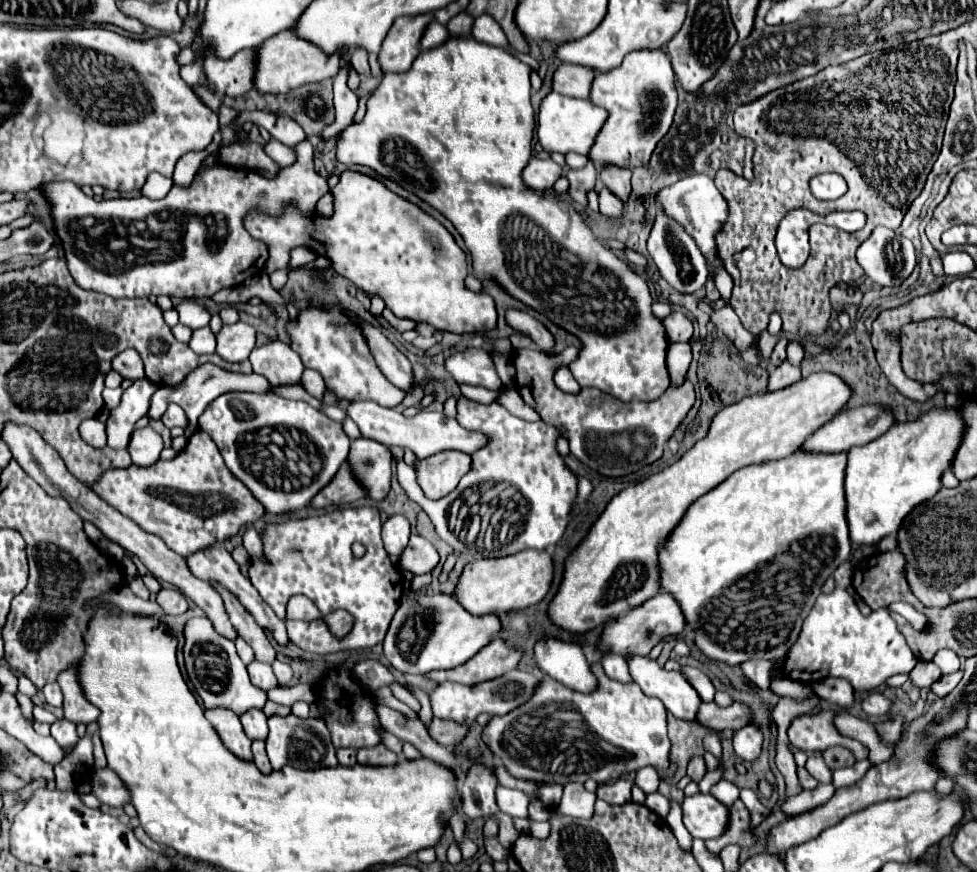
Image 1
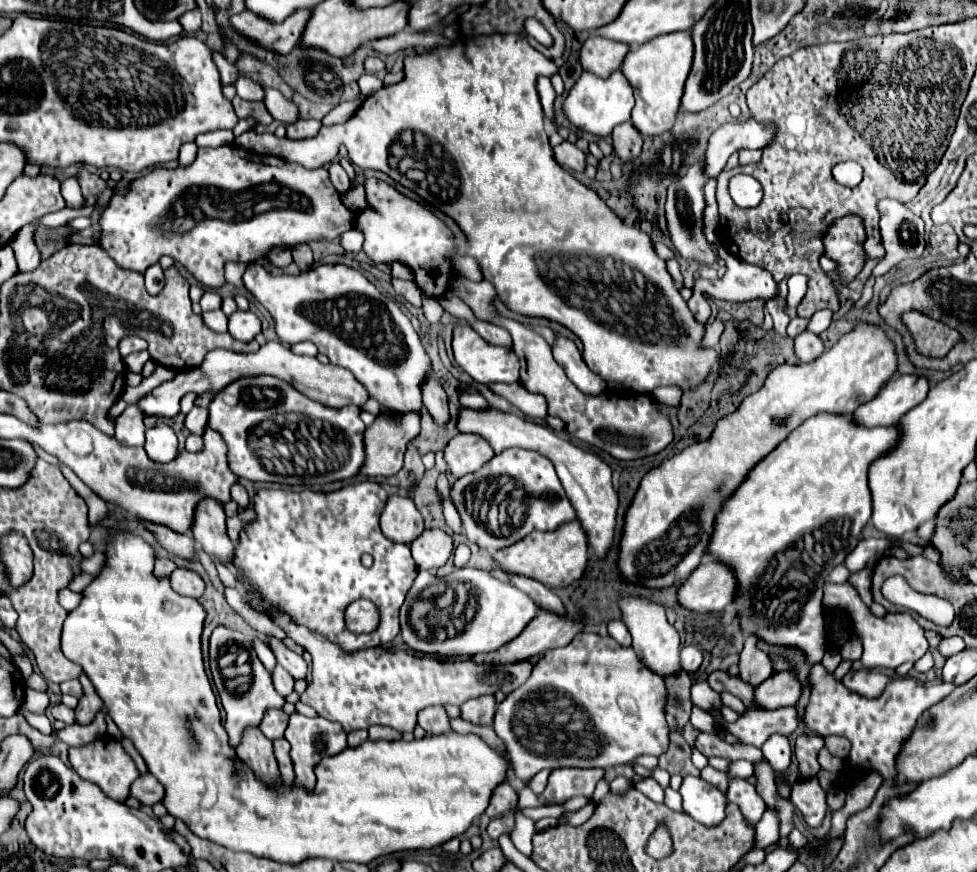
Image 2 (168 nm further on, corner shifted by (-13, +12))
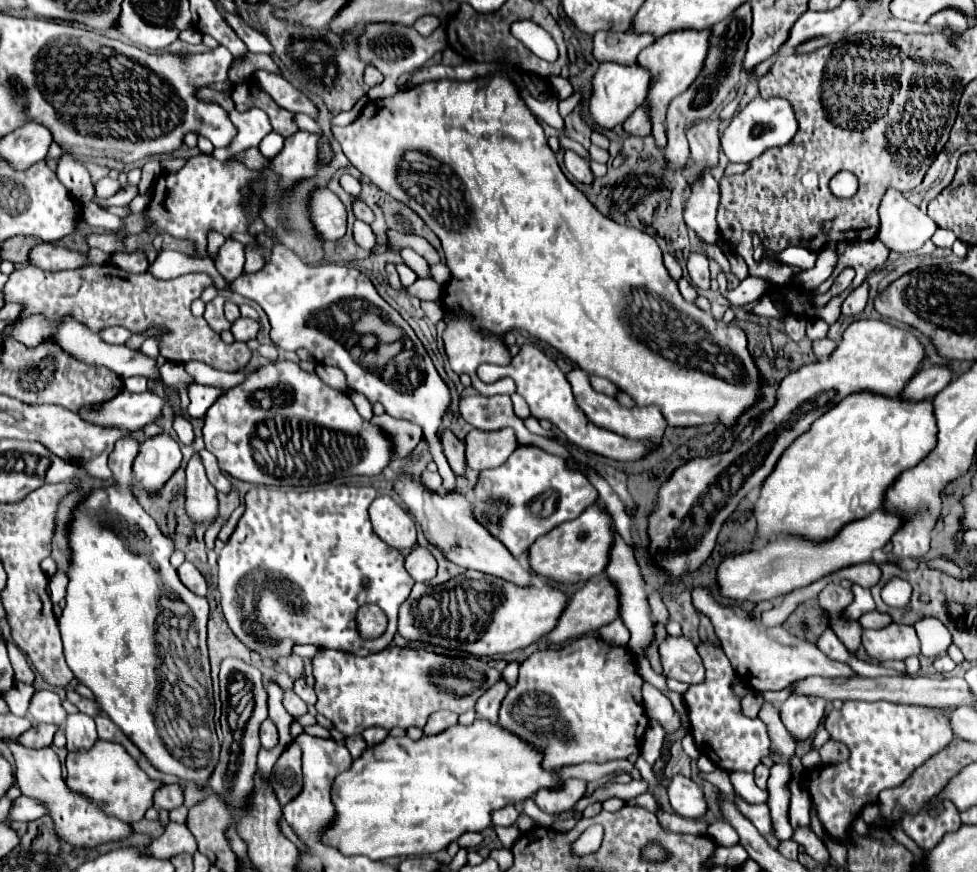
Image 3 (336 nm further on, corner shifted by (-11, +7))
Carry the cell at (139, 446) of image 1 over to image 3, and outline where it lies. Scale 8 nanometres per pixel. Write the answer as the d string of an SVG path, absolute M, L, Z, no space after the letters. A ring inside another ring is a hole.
M168 433L148 437L140 445L136 461L132 463L136 485L148 495L156 495L164 487L164 483L178 471L180 461L180 447Z

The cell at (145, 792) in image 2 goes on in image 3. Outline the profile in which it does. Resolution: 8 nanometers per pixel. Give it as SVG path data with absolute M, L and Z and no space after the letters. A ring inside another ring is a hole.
M180 783L174 785L164 785L164 789L160 789L160 793L156 793L156 801L154 807L156 809L176 809L184 803L184 787Z

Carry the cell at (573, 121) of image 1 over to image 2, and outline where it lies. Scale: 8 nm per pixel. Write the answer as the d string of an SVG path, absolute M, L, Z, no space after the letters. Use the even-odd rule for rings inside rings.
M584 72L580 76L580 80L572 86L572 90L568 92L568 96L562 104L564 116L574 128L578 128L582 132L590 132L598 138L608 136L616 124L630 120L632 108L634 108L632 86L628 84L628 80L624 80L622 72L614 72L610 78L598 78L590 72Z

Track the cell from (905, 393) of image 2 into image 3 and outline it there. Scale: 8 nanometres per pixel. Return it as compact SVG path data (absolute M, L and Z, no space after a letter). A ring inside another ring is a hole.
M930 365L922 367L916 377L908 383L908 389L900 397L904 399L932 399L952 381L952 369L948 365Z

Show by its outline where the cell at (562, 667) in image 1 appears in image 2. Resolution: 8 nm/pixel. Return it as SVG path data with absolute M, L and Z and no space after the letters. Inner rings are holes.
M508 576L508 578L512 580L512 584L516 588L526 592L542 610L558 614L558 616L566 616L568 614L564 604L562 604L562 600L550 588L546 588L544 584L540 584L536 580L530 580L530 578L524 578L524 576Z

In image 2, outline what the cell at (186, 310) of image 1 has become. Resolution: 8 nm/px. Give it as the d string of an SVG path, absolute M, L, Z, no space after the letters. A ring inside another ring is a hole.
M206 290L204 296L202 296L202 300L200 300L200 306L202 306L204 312L206 310L216 310L216 308L220 308L220 304L222 304L222 298L214 290Z

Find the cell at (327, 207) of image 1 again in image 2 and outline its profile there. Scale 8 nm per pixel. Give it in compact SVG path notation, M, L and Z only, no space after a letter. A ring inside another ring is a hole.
M353 184L351 189L341 196L343 204L351 212L355 212L358 208L365 208L368 206L366 202L364 187L362 185Z

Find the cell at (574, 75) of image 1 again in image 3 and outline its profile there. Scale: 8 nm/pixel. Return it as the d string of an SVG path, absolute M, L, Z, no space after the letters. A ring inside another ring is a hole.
M600 31L594 35L594 57L602 61L620 61L630 65L636 61L638 53L656 41L650 33L616 33Z

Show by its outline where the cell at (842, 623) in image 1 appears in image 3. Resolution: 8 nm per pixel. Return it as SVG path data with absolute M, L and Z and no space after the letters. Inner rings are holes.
M890 623L884 629L866 629L862 633L862 645L874 661L906 659L910 655L920 655L918 635L912 625Z

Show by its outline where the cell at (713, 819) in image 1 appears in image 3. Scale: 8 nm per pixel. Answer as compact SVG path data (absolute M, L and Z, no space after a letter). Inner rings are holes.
M674 775L668 783L670 807L674 813L686 819L698 819L706 813L706 801L700 787L684 775Z

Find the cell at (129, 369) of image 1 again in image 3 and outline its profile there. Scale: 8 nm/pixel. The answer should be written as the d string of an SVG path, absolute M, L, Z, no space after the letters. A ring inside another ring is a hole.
M108 327L108 329L100 329L100 337L104 337L104 341L108 341L110 345L124 345L130 333L128 329L122 329L122 327Z

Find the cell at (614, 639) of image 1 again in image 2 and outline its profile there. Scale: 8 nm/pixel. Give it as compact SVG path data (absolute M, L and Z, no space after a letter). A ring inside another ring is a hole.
M718 562L700 564L676 592L678 604L696 612L722 612L734 598L734 574Z

